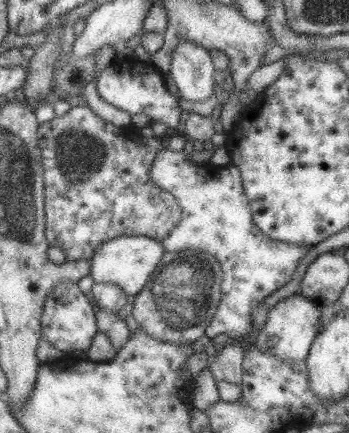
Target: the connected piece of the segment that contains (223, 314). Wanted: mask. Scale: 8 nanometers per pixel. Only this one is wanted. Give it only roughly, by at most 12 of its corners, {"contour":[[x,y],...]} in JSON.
{"contour":[[162,148],[150,182],[181,219],[160,243],[221,266],[206,325],[237,341],[312,245],[254,226],[234,165]]}

